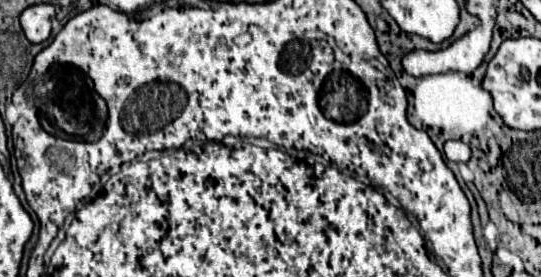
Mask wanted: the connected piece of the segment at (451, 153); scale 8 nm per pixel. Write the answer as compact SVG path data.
M449 140L445 142L445 156L451 162L467 162L471 152L469 152L469 146L463 144L461 140Z

